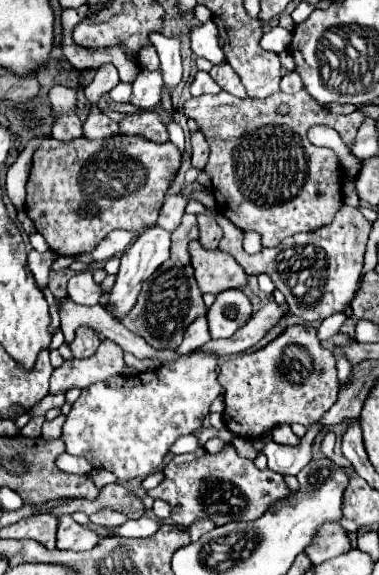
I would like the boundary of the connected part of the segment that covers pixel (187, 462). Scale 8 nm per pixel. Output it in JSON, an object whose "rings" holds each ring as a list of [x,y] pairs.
{"rings":[[[227,445],[217,455],[197,449],[187,455],[171,457],[165,465],[163,483],[149,491],[151,497],[165,499],[173,507],[171,519],[179,527],[189,527],[195,517],[209,517],[215,525],[225,525],[229,521],[255,521],[269,511],[275,501],[289,493],[283,475],[271,469],[257,469],[253,461],[239,457],[233,445]]]}

